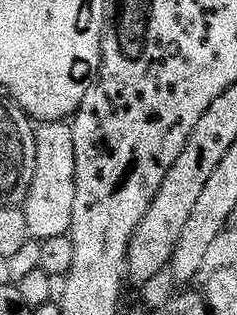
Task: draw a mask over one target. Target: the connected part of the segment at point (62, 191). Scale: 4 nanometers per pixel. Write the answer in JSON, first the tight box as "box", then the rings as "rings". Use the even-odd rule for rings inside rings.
{"box":[20,120,76,241],"rings":[[[52,120],[37,125],[36,174],[20,211],[26,216],[26,225],[35,241],[60,238],[72,226],[72,202],[76,202],[76,142],[74,129],[67,121]]]}

